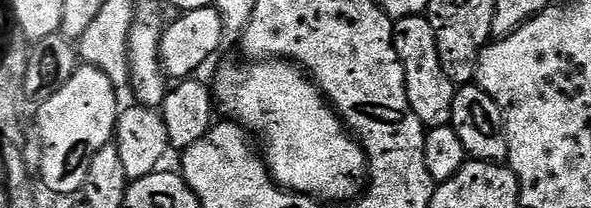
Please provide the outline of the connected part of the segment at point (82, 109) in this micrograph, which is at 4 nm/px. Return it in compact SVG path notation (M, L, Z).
M79 64L72 79L46 101L37 106L38 134L42 150L40 174L48 192L80 192L86 188L88 167L96 151L115 140L118 128L119 90L104 71L90 64Z

